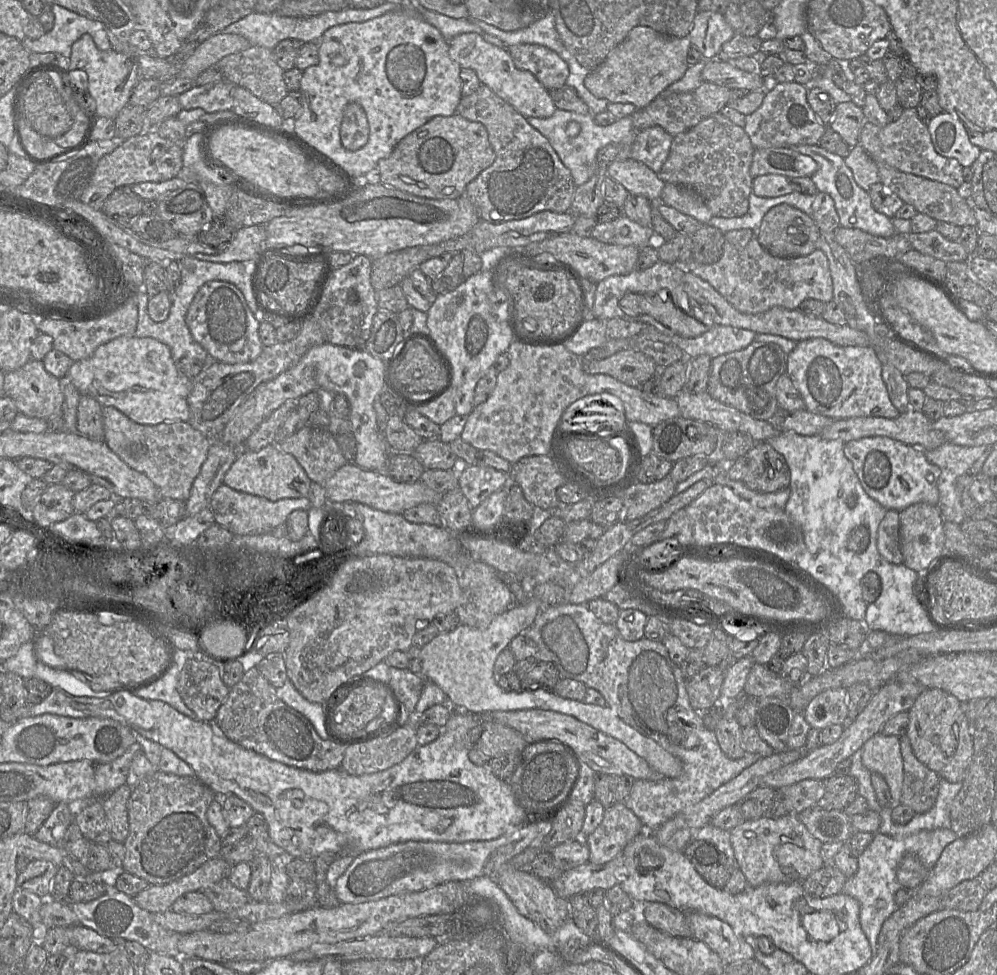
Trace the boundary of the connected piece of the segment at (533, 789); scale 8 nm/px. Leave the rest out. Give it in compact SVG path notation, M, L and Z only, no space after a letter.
M556 740L528 743L523 749L509 783L525 816L544 816L562 804L576 775L571 751Z

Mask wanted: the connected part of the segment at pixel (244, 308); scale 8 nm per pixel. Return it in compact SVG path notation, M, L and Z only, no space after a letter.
M209 281L197 291L186 315L193 338L214 360L227 364L254 361L262 352L260 322L249 309L242 292L226 281Z

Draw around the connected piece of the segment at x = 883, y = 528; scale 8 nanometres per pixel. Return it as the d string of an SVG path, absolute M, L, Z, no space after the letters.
M888 510L879 524L877 532L877 549L889 563L903 564L900 549L900 514L896 510Z

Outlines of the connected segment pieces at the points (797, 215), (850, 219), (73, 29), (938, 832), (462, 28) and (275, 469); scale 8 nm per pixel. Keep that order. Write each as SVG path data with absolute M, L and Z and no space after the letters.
M779 204L764 215L755 237L772 256L795 258L817 249L819 228L811 215Z
M791 145L789 148L811 157L817 163L817 170L811 176L811 180L817 191L827 193L833 199L841 227L861 229L871 235L884 238L896 234L892 219L874 209L869 193L856 183L844 158L819 145Z
M52 5L54 25L38 39L25 37L22 45L31 53L58 53L65 58L71 55L72 44L82 35L89 34L98 49L111 50L111 43L103 26L60 5Z
M862 748L851 756L851 768L849 775L852 776L858 786L858 795L863 796L868 803L868 809L879 813L881 823L878 832L874 834L872 842L860 854L857 872L849 877L844 884L841 893L855 898L860 904L860 925L867 936L873 956L877 952L878 936L884 921L897 910L895 893L901 888L896 879L896 871L901 859L906 854L916 855L925 867L931 869L944 848L958 838L951 830L950 805L962 788L962 782L951 783L940 778L939 792L934 806L927 812L915 814L906 824L893 822L891 813L893 807L881 806L878 802L875 790L871 783L871 772L862 763Z
M418 7L418 14L428 24L437 28L447 42L460 34L473 32L479 34L486 42L494 46L506 48L501 40L485 33L482 29L469 22L467 19L450 18L420 7Z
M270 444L256 452L242 450L226 472L223 483L234 490L277 501L309 498L312 481L294 456L279 449L277 444Z

